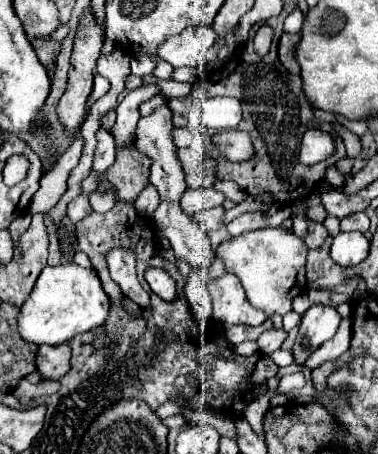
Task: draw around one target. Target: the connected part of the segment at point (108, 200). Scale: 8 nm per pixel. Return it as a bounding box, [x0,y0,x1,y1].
[89,188,116,213]

